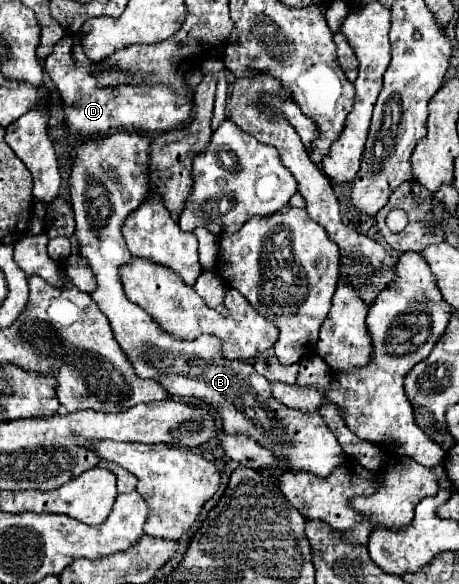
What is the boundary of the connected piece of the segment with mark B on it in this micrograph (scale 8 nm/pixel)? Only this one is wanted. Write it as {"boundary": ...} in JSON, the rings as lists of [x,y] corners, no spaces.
{"boundary":[[[117,132],[107,138],[85,142],[71,150],[75,158],[71,172],[71,206],[75,212],[75,240],[79,254],[87,260],[97,288],[91,298],[99,310],[109,318],[113,336],[131,362],[139,378],[159,382],[171,396],[195,396],[215,406],[223,418],[227,434],[247,434],[263,448],[271,450],[279,462],[291,472],[311,472],[315,476],[329,476],[345,462],[345,452],[335,434],[325,424],[319,412],[303,412],[283,406],[271,394],[271,382],[255,374],[251,364],[231,362],[223,358],[219,338],[199,336],[197,340],[177,340],[159,330],[155,320],[133,304],[125,292],[119,268],[131,262],[131,252],[121,236],[125,218],[145,200],[147,194],[147,160],[149,138],[141,134]]]}

